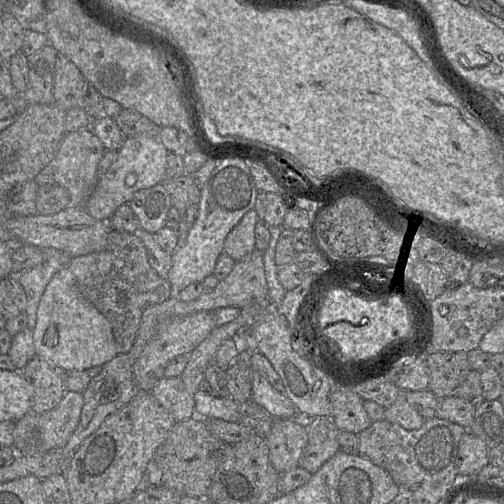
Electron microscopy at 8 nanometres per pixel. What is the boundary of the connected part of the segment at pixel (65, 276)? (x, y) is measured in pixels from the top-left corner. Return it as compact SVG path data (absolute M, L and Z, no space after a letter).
M68 266L55 273L45 288L33 336L36 356L65 371L102 367L118 355L110 321L82 295Z

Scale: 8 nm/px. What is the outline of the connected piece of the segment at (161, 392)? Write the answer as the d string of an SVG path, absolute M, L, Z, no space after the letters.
M163 377L150 391L157 401L173 416L175 422L189 419L195 414L194 395L190 394L180 377Z

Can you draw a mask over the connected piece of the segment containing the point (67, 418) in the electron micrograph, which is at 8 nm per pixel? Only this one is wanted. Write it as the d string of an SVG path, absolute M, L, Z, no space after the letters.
M66 391L57 407L38 415L39 451L67 443L79 424L83 403L82 393Z

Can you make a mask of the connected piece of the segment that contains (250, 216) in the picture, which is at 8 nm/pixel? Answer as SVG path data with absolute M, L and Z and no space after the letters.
M255 209L248 211L230 231L224 241L224 252L235 261L240 261L255 249L255 226L258 214Z

